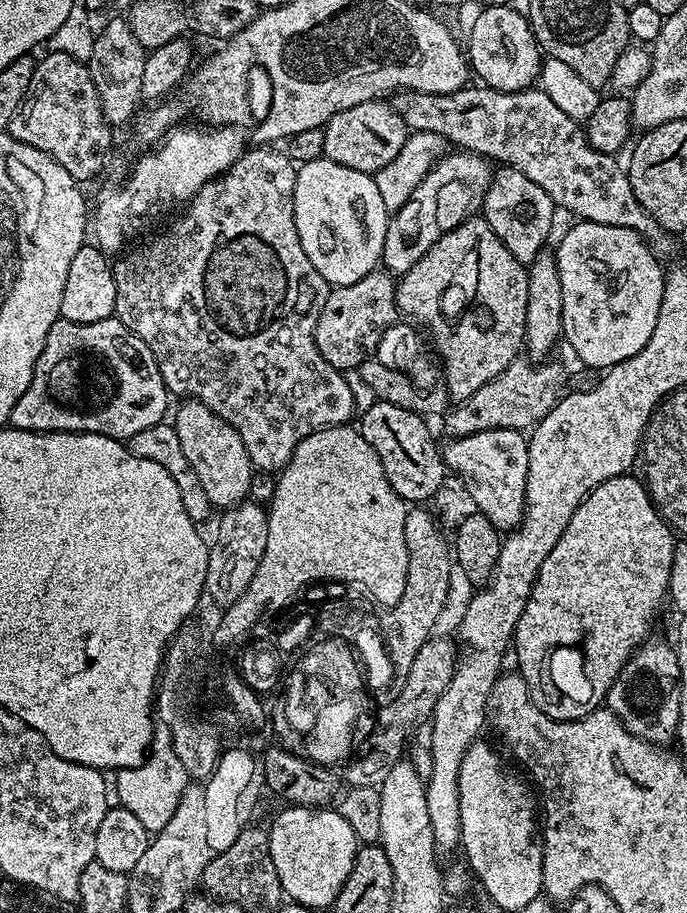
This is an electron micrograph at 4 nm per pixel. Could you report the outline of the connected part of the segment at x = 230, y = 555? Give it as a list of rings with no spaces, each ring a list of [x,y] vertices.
[[[245,502],[235,504],[221,516],[224,517],[216,528],[216,541],[211,541],[208,550],[204,590],[207,599],[212,599],[219,606],[227,606],[238,602],[238,598],[246,594],[246,586],[250,586],[250,578],[254,578],[258,562],[262,562],[262,554],[266,550],[268,514],[263,503]]]

